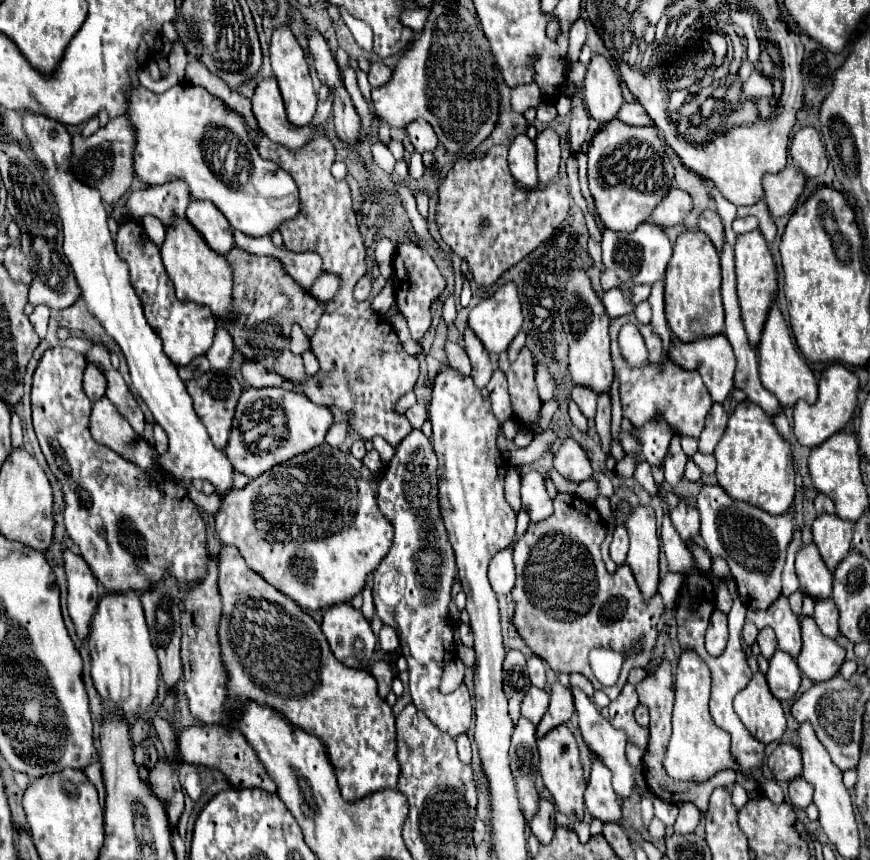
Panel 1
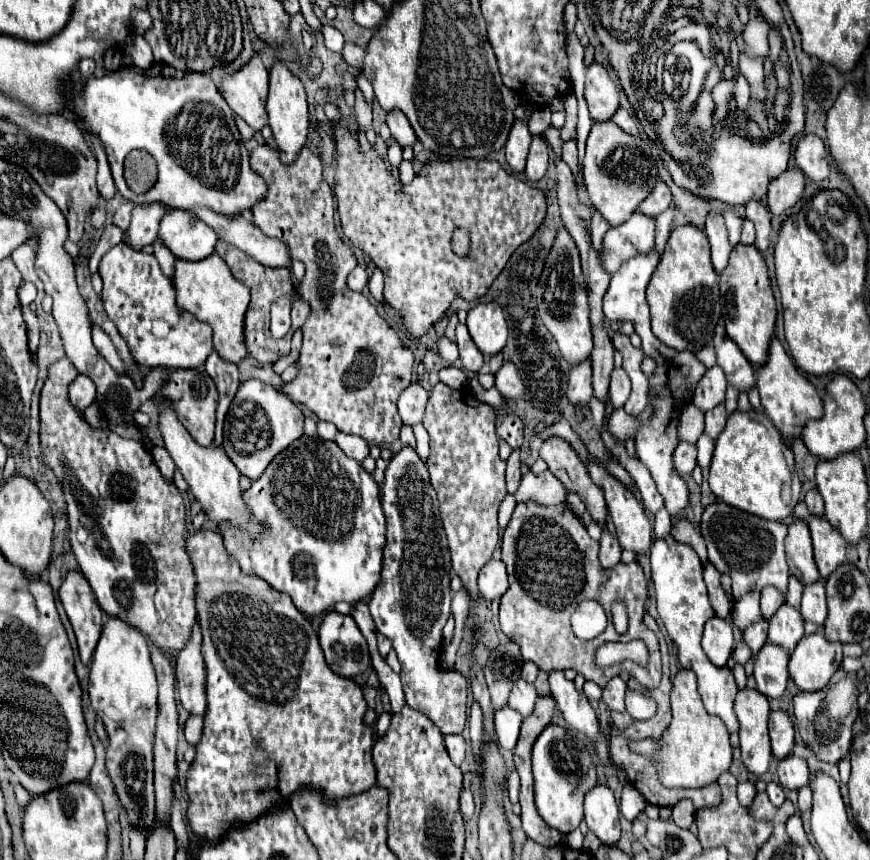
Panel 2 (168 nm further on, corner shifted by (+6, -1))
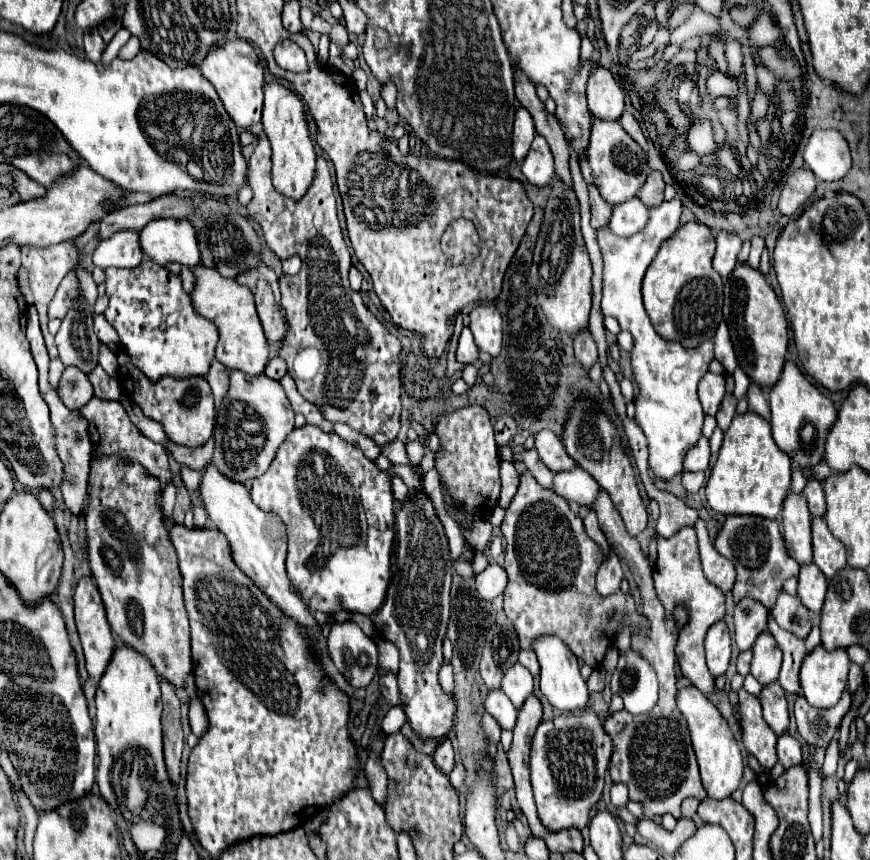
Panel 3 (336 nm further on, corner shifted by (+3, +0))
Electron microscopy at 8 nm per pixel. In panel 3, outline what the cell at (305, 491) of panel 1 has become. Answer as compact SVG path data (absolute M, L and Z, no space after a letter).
M305 424L289 432L269 470L253 480L251 494L261 510L277 514L287 526L287 574L311 610L325 614L347 610L371 616L381 608L391 580L391 552L395 542L393 490L387 472L381 472L357 446L341 440L335 432L323 432L317 426Z

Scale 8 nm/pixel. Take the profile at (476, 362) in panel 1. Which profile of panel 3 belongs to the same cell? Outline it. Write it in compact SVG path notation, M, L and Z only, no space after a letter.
M465 326L461 336L459 336L459 346L457 346L457 362L461 364L473 364L479 356L479 348L473 340L473 334L471 330Z

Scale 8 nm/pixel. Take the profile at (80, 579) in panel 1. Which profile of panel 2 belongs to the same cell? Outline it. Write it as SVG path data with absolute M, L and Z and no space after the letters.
M68 571L68 575L60 585L58 597L74 627L80 659L84 665L88 665L102 631L102 623L104 623L102 609L96 603L96 597L86 577L80 571Z

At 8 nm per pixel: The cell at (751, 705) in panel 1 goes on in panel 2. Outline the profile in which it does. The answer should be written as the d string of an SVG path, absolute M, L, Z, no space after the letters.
M748 687L740 689L734 701L734 713L740 721L742 761L748 767L748 771L764 775L772 759L768 737L770 707L766 695Z

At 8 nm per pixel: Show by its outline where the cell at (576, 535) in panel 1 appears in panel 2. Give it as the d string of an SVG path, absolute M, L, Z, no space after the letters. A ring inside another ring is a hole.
M534 501L516 505L512 521L502 537L502 561L508 569L510 587L500 601L500 627L504 635L520 647L524 661L536 663L542 671L574 669L602 689L622 671L628 671L648 691L660 685L662 663L658 639L642 623L648 601L648 579L640 563L632 561L628 565L620 563L612 569L604 569L598 561L598 541L588 535L586 527L568 507L544 507L534 505ZM584 599L602 603L608 615L606 631L592 641L578 639L570 627L570 617ZM616 601L622 601L628 611L628 629L624 635L620 635L612 623L612 605ZM632 639L642 639L648 645L650 663L646 669L636 663L620 665L610 671L596 669L594 651L598 645L606 641L628 643Z

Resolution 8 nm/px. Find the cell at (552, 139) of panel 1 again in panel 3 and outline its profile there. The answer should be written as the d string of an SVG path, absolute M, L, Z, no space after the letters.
M535 136L535 140L521 164L521 170L531 184L549 186L549 180L555 178L555 162L553 162L553 154L551 154L551 148L545 142L545 138Z

